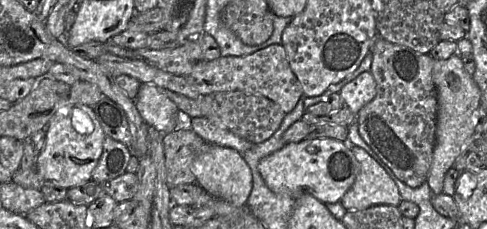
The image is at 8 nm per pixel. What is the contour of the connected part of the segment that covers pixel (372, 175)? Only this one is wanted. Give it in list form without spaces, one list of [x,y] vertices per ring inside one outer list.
[[[350,140],[342,143],[351,150],[359,164],[359,172],[348,191],[343,195],[340,203],[348,211],[363,210],[373,205],[398,206],[402,201],[398,188],[388,174],[377,164],[377,162],[362,148],[353,145]]]

